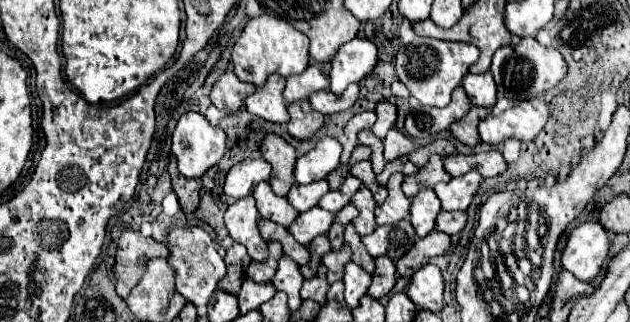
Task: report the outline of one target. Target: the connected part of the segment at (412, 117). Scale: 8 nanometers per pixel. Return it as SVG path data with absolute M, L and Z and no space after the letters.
M456 87L452 93L450 105L444 109L438 107L420 107L410 109L406 115L406 131L412 139L434 139L438 133L450 129L452 123L460 121L470 111L468 97L462 87Z

